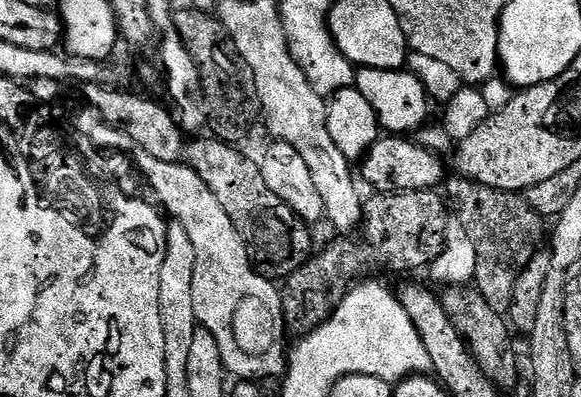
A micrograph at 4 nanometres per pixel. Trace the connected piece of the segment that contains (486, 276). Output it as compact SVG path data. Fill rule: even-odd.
M453 178L445 180L444 195L456 221L464 225L468 237L472 237L472 245L476 245L473 286L482 294L484 301L488 301L490 308L505 316L516 289L516 277L524 273L534 254L543 250L548 235L547 228L546 231L542 228L544 220L536 213L536 209L528 205L525 194L485 187L475 179Z

